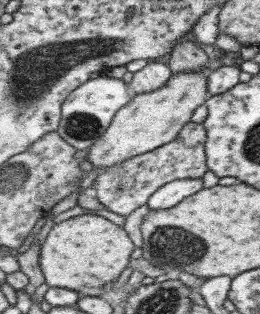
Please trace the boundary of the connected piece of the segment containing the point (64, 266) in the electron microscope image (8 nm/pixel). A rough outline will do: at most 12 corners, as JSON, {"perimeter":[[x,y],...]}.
{"perimeter":[[55,224],[39,266],[52,288],[101,296],[132,263],[124,227]]}

